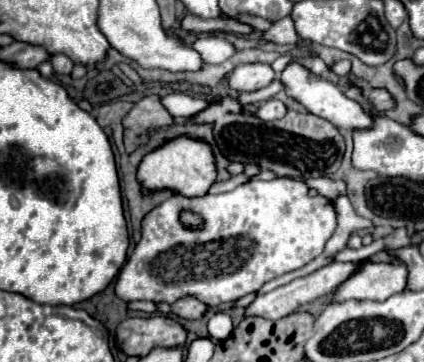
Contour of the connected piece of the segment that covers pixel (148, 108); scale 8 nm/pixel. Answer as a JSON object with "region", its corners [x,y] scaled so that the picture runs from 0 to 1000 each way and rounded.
{"region":[[[375,262],[337,268],[333,279],[318,285],[309,312],[290,329],[300,417],[304,423],[318,417],[347,384],[342,356],[380,351],[380,345],[399,345],[399,340],[403,340],[403,318],[399,318],[399,307],[389,307],[380,268]]]}

